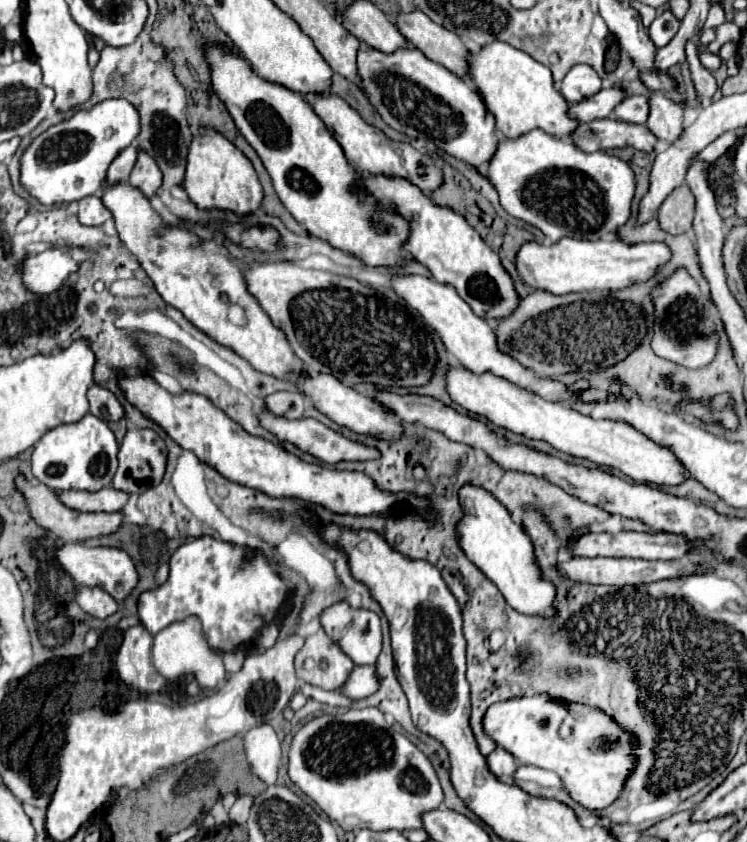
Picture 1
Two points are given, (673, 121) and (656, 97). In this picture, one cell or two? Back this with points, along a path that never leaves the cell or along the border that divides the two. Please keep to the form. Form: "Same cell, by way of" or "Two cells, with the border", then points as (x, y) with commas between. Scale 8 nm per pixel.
Same cell, by way of (666, 109)

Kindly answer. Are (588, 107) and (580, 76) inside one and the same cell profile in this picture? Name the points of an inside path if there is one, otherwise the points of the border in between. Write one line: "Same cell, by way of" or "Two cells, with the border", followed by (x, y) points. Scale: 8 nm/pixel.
Two cells, with the border (569, 103), (580, 102), (581, 100), (583, 100), (583, 98), (594, 96), (595, 94), (597, 94), (597, 92), (600, 92), (602, 90)

